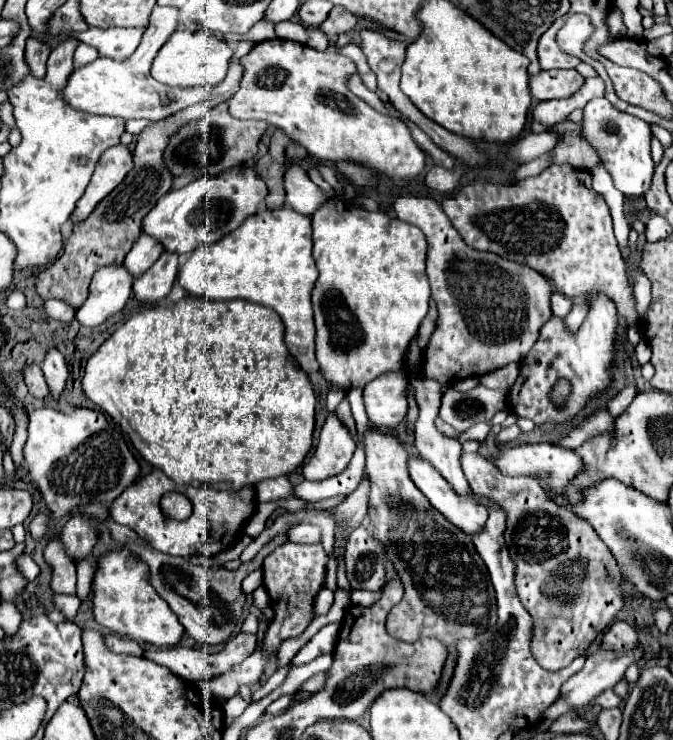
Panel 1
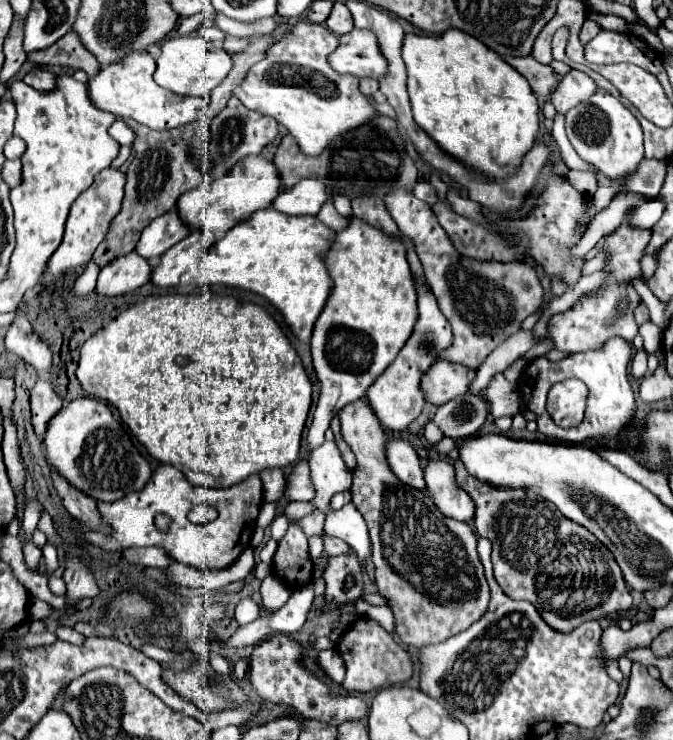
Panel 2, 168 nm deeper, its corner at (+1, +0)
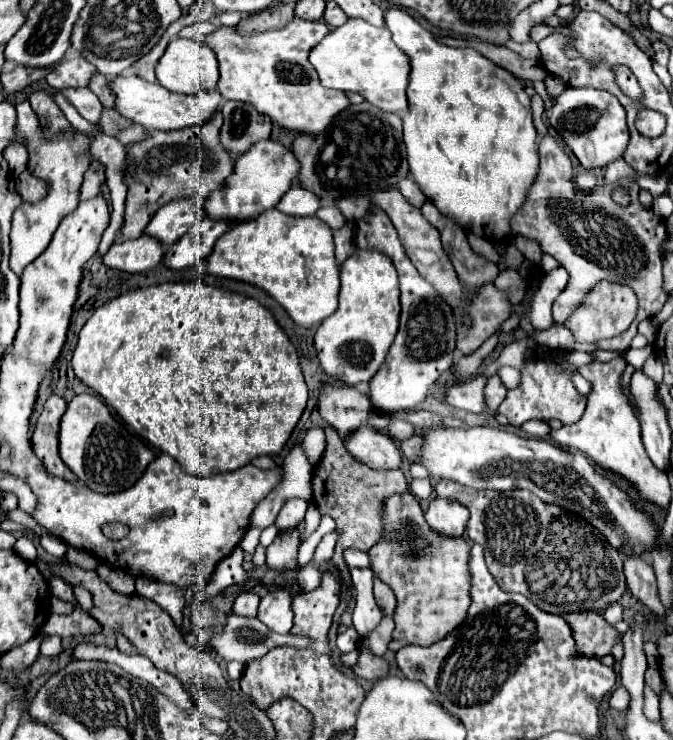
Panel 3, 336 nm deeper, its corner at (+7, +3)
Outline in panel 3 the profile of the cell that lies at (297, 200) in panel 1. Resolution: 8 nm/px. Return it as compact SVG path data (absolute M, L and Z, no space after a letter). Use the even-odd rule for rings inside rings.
M298 186L290 188L276 208L288 216L314 216L316 210L320 208L320 198L314 196L310 190Z

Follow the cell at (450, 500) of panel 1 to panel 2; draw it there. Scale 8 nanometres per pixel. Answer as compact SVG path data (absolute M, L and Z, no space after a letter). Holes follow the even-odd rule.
M394 439L388 443L386 447L388 453L388 463L390 469L398 475L398 479L410 487L416 487L420 491L426 491L426 483L424 483L424 471L422 471L422 463L420 463L420 455L416 453L416 449L402 439Z

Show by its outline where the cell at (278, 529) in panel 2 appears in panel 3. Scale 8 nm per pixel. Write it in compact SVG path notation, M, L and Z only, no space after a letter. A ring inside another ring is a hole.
M249 528L239 543L240 548L242 548L244 552L253 554L256 550L256 546L259 544L261 532L262 530L259 528Z

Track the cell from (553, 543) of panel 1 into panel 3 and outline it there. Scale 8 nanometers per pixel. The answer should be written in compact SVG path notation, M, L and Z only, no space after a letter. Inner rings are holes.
M440 480L436 484L436 496L438 498L448 498L448 500L456 500L460 502L462 506L466 506L470 510L470 520L468 520L468 526L466 526L466 536L472 540L472 542L478 542L484 546L484 556L486 556L486 562L488 562L488 568L490 568L490 574L494 576L494 580L498 582L498 586L506 592L518 592L518 594L524 594L526 598L530 598L538 608L546 610L546 612L552 612L552 614L562 614L562 612L586 612L586 610L596 610L596 612L602 612L610 602L616 602L620 600L620 596L624 594L626 590L626 578L624 578L624 572L622 572L622 556L610 546L610 542L602 536L602 532L598 532L590 522L582 520L578 514L572 514L572 512L566 512L564 508L556 506L556 504L546 504L542 502L538 496L534 496L530 490L510 490L508 494L506 492L496 492L496 490L472 490L472 488L466 488L466 486L460 486L452 480Z

